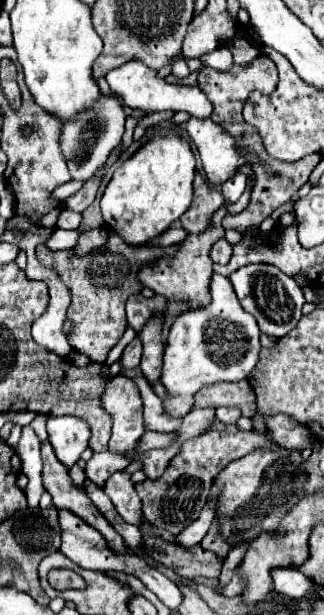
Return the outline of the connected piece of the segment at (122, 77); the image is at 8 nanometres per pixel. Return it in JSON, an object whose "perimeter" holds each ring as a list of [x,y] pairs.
{"perimeter":[[[129,61],[129,63],[109,71],[107,73],[107,83],[109,83],[111,91],[121,95],[131,109],[143,111],[145,115],[159,113],[159,111],[185,111],[191,117],[205,119],[213,111],[211,101],[205,97],[205,93],[197,85],[169,83],[167,79],[161,79],[153,69],[149,69],[143,61]]]}

